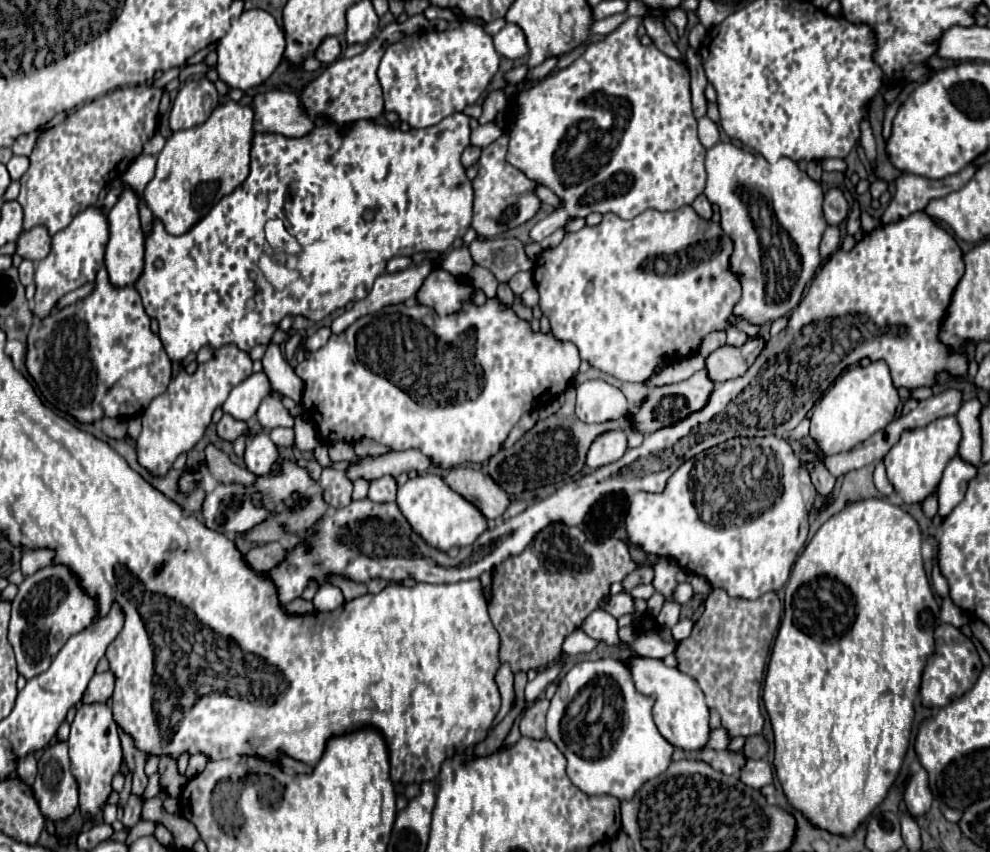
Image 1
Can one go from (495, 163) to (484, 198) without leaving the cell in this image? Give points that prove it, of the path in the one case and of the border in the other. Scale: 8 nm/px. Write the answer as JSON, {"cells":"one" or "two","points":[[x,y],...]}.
{"cells":"one","points":[[486,185]]}

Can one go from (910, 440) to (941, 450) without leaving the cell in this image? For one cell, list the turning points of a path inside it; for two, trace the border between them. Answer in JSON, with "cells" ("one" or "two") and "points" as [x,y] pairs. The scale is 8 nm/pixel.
{"cells":"one","points":[[919,438],[929,446]]}

